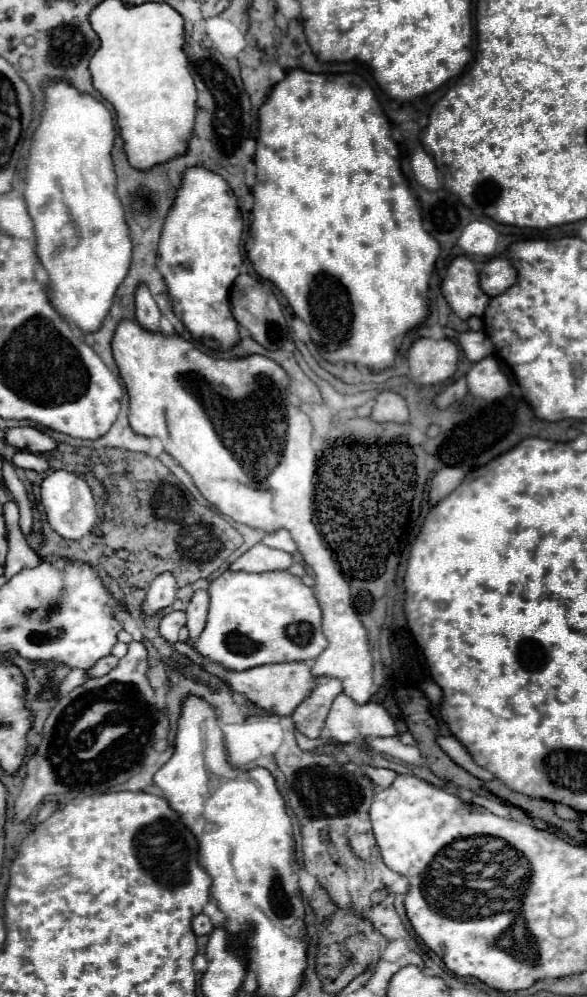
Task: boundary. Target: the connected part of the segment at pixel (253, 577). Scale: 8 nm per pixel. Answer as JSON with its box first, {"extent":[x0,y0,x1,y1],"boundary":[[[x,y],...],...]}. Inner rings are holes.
{"extent":[195,571,327,671],"boundary":[[[225,571],[209,585],[211,605],[205,631],[197,637],[195,649],[231,671],[245,671],[251,667],[267,663],[289,663],[313,661],[325,647],[327,639],[321,631],[321,607],[317,603],[315,591],[307,587],[301,577],[291,575],[289,571],[271,571],[271,573],[235,573]]]}

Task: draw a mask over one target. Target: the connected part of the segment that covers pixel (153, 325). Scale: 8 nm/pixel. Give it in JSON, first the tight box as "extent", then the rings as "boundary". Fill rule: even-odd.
{"extent":[135,285,161,331],"boundary":[[[139,285],[137,293],[135,293],[135,307],[137,307],[137,321],[149,329],[149,331],[157,331],[159,329],[159,317],[161,311],[155,305],[153,295],[149,293],[147,285]]]}

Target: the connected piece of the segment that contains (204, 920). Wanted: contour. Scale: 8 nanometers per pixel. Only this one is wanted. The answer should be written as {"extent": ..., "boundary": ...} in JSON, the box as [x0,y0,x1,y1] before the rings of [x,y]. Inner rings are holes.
{"extent":[191,913,213,935],"boundary":[[[205,913],[195,915],[193,921],[191,921],[191,927],[193,927],[195,935],[209,935],[213,931],[213,925],[211,925],[211,921],[209,921],[209,917]]]}

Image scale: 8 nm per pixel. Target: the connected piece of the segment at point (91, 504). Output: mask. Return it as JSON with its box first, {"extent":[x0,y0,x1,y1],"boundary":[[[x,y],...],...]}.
{"extent":[41,469,97,539],"boundary":[[[57,469],[53,473],[49,473],[43,481],[41,481],[41,505],[45,509],[47,521],[51,525],[51,529],[55,533],[59,533],[65,539],[81,539],[85,537],[91,527],[97,521],[97,509],[95,509],[95,499],[93,493],[87,485],[85,479],[81,479],[79,475],[65,471],[65,469]]]}

